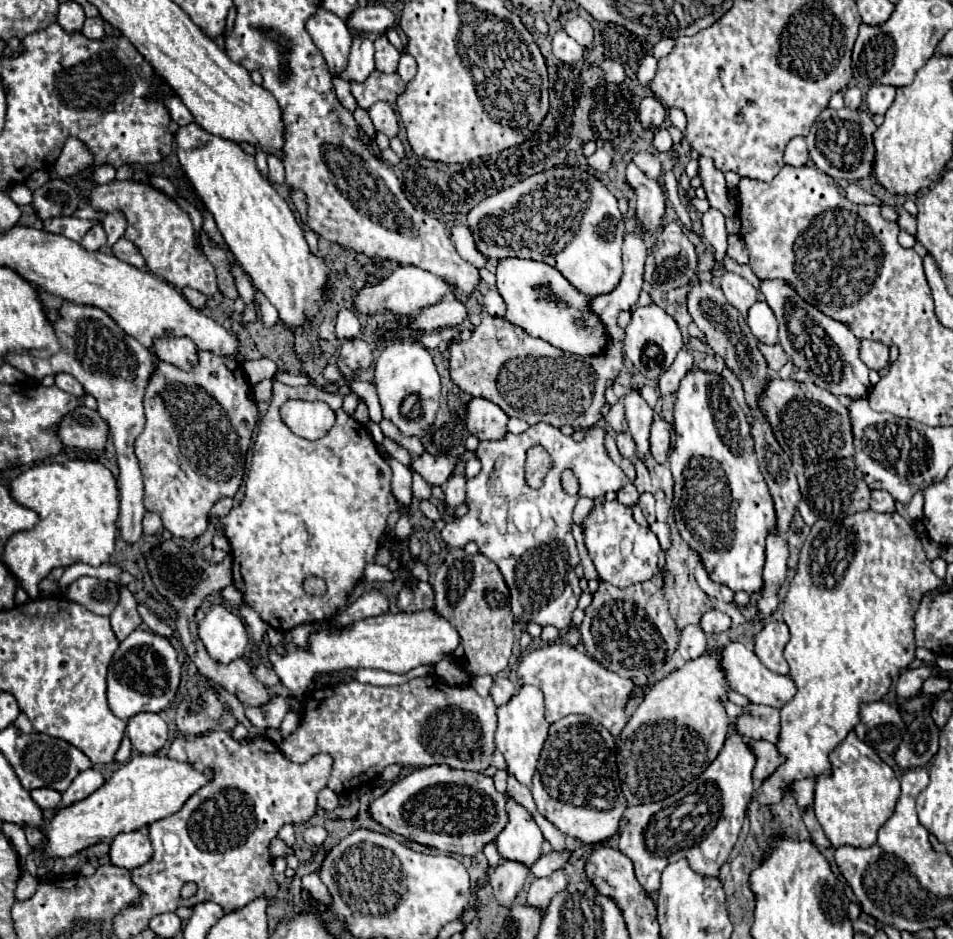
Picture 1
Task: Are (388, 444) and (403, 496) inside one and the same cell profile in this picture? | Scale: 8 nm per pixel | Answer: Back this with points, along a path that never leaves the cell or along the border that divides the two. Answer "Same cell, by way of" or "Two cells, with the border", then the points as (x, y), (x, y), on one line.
Two cells, with the border (387, 456), (395, 458), (395, 460), (398, 460), (399, 462), (401, 462), (401, 464), (404, 464), (412, 471)

